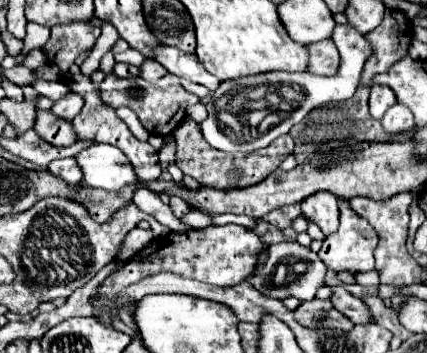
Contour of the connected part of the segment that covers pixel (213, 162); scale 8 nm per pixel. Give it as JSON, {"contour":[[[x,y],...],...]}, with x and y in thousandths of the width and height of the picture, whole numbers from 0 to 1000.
{"contour":[[[433,334],[405,380],[410,380],[410,397],[415,397],[410,465],[429,482],[429,493],[452,499],[475,527],[494,527],[494,533],[513,533],[513,538],[578,533],[588,521],[607,521],[635,487],[644,487],[653,476],[653,465],[663,459],[663,448],[686,436],[686,419],[691,419],[686,391],[677,380],[667,380],[667,385],[649,391],[639,408],[630,408],[625,419],[602,425],[593,436],[555,436],[555,442],[550,436],[527,436],[527,431],[513,431],[513,425],[494,419],[475,397],[461,346],[452,346],[447,334]]]}

